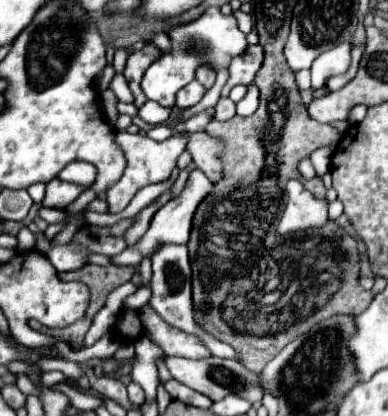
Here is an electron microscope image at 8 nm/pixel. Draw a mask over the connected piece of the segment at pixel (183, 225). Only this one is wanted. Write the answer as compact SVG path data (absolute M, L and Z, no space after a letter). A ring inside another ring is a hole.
M192 170L192 184L186 184L184 190L172 198L158 214L152 218L150 232L142 238L142 250L146 256L152 256L162 242L186 244L190 238L192 216L196 206L212 192L212 182L202 170Z

